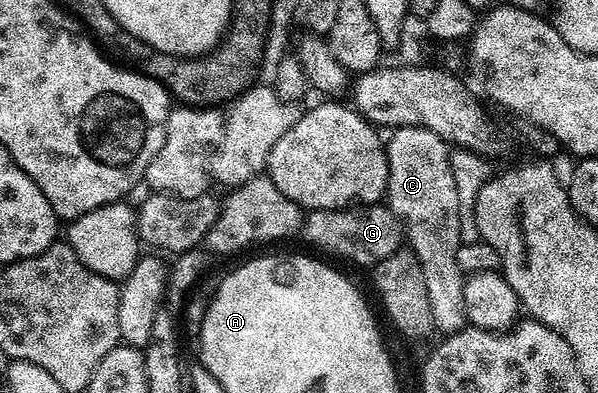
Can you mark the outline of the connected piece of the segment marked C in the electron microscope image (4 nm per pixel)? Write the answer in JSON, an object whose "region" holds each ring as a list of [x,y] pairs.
{"region":[[[398,127],[390,135],[391,139],[386,142],[386,204],[403,222],[408,246],[423,265],[434,328],[441,333],[460,331],[467,323],[463,297],[466,276],[459,269],[461,206],[458,187],[450,169],[449,145],[426,127]]]}

